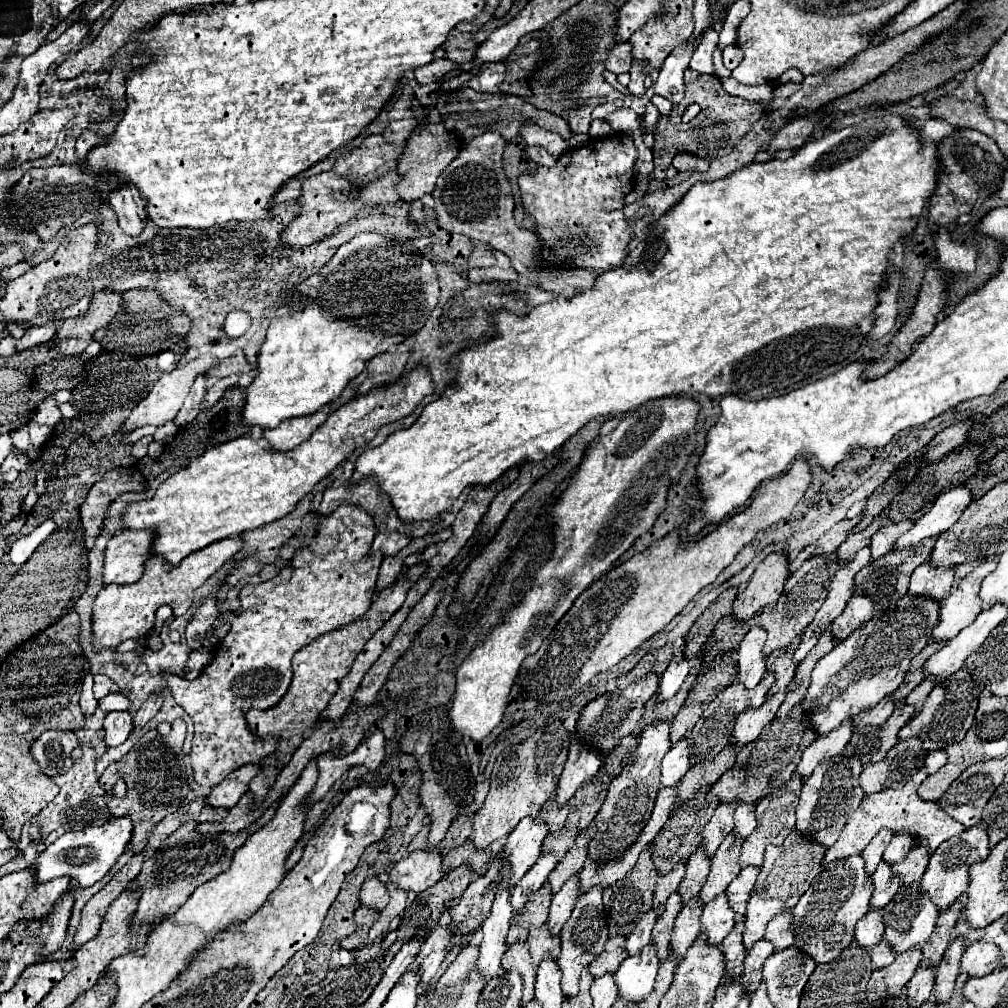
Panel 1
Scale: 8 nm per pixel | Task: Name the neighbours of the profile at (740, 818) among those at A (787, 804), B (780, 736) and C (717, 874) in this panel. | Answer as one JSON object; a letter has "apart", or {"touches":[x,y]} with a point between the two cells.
{"A":{"touches":[755,821]},"B":{"touches":[746,802]},"C":{"touches":[737,838]}}

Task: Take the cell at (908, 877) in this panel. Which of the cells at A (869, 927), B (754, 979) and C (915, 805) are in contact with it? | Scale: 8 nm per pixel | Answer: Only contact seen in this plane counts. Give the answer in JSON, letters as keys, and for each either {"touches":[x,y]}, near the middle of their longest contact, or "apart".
{"A":"apart","B":"apart","C":{"touches":[924,846]}}

